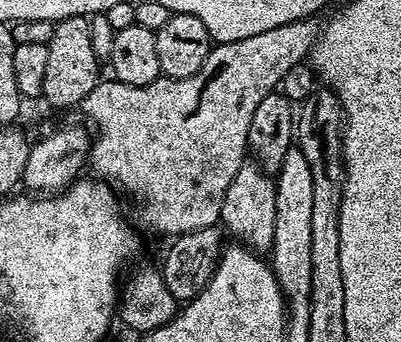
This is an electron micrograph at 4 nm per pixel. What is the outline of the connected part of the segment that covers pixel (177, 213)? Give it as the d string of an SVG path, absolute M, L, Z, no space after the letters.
M315 19L294 21L273 27L273 31L261 31L261 35L249 35L249 39L216 44L205 63L201 63L201 71L185 79L161 75L148 85L100 80L85 95L81 106L81 112L95 124L89 154L89 169L96 173L92 174L120 190L127 189L129 196L140 201L139 213L144 223L153 232L164 233L167 239L201 231L210 225L218 226L225 191L249 153L247 136L253 111L257 111L265 95L280 88L282 79L293 67L308 60L319 38L321 25L317 22Z

